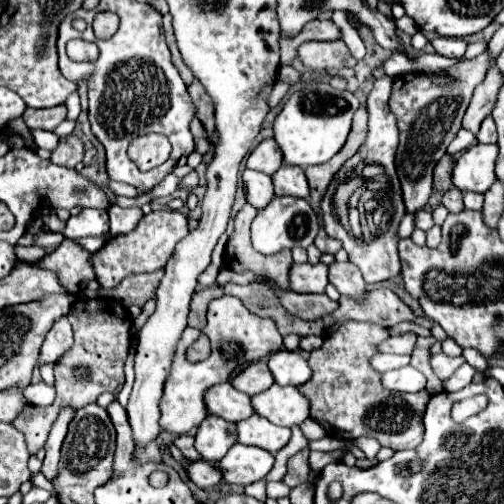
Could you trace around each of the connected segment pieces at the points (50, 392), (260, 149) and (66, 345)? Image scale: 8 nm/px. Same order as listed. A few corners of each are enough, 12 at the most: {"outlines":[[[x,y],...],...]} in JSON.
{"outlines":[[[45,382],[31,383],[24,396],[33,405],[54,402],[55,389]],[[264,139],[248,157],[248,167],[272,175],[282,165],[274,139]],[[60,317],[46,335],[38,365],[56,363],[72,347],[70,321]]]}

